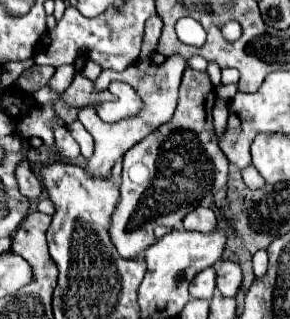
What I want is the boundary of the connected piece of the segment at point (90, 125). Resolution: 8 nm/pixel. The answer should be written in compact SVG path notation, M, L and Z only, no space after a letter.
M171 55L167 57L161 65L153 65L153 63L145 63L145 61L137 61L137 65L129 65L125 71L115 73L115 71L101 71L101 75L95 79L95 87L97 89L107 89L111 81L123 81L129 83L141 97L143 107L139 111L139 115L117 121L117 123L105 123L97 117L93 107L83 107L79 111L79 121L83 123L83 127L93 135L95 139L95 153L93 157L87 161L87 173L93 177L107 177L115 165L115 159L123 157L127 153L127 149L131 149L135 143L139 143L143 137L147 137L149 133L153 133L161 123L167 123L177 107L177 93L179 93L179 83L183 77L183 71L187 67L187 61L181 55Z

